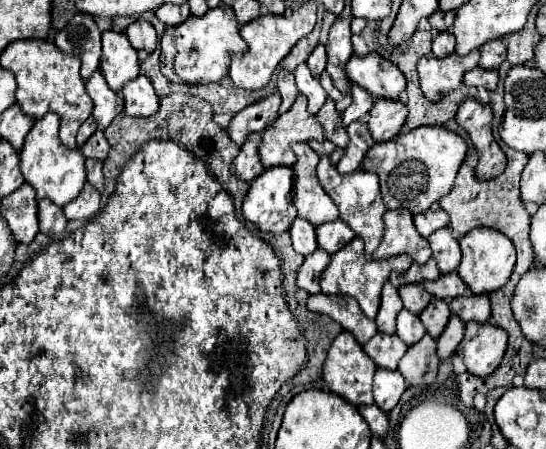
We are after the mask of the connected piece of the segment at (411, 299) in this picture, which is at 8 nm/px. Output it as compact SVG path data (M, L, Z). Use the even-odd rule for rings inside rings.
M408 283L408 285L402 285L398 287L398 293L404 301L404 307L408 311L412 311L414 315L418 315L434 297L424 289L422 283Z

